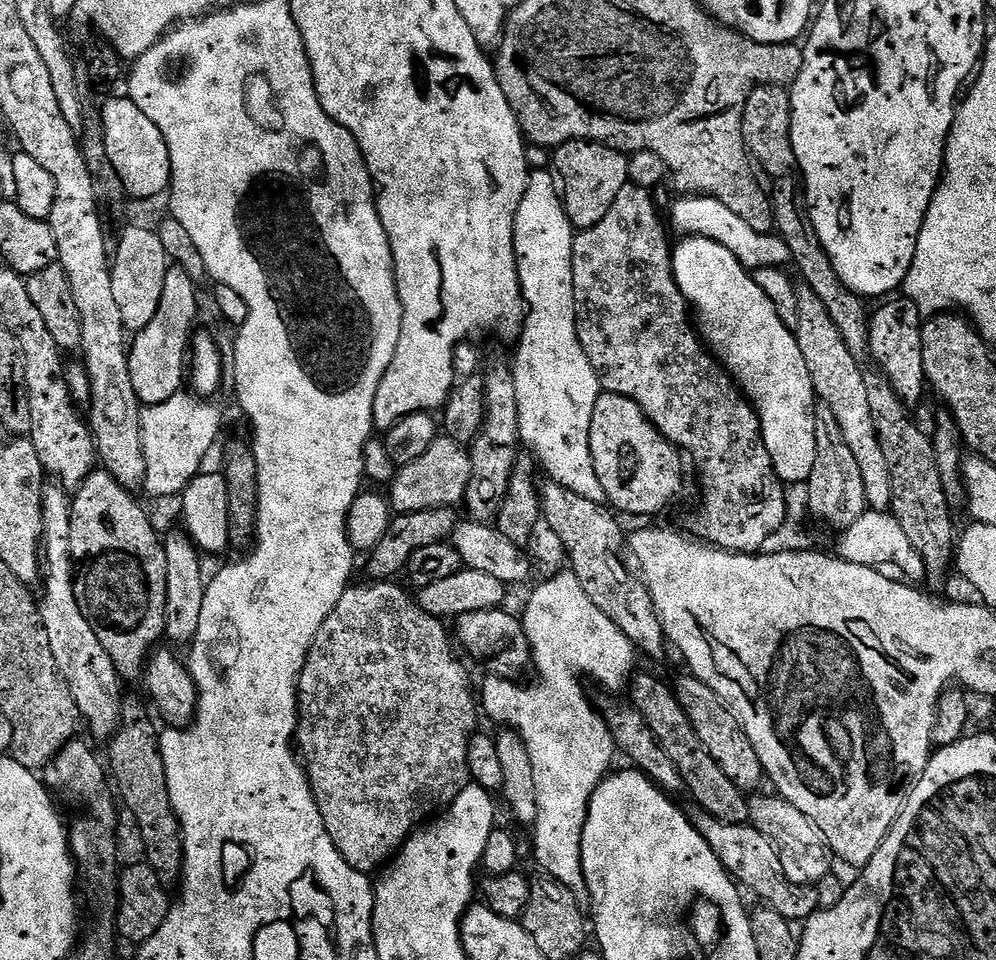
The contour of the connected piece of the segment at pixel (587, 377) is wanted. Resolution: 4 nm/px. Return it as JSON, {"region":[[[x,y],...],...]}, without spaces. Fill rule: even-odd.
{"region":[[[533,171],[528,177],[526,194],[522,194],[522,202],[514,218],[516,269],[520,275],[526,305],[524,326],[518,337],[520,345],[516,348],[516,361],[510,364],[518,398],[520,439],[527,447],[529,444],[533,448],[531,451],[539,467],[548,471],[547,479],[551,483],[560,484],[595,504],[604,504],[602,482],[598,482],[590,454],[590,418],[594,418],[594,402],[598,402],[602,389],[594,366],[590,366],[590,358],[586,358],[586,350],[582,350],[582,342],[578,342],[572,269],[573,239],[574,229],[564,209],[564,198],[560,194],[555,175],[551,171]]]}

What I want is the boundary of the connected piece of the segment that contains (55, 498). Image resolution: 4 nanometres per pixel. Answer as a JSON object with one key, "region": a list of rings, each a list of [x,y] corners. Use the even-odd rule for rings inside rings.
{"region":[[[45,487],[44,505],[42,506],[42,522],[44,523],[44,538],[42,541],[42,585],[44,584],[44,601],[39,601],[40,617],[44,623],[46,634],[50,638],[50,650],[54,654],[54,662],[62,674],[64,684],[70,686],[70,694],[74,694],[74,702],[80,711],[81,721],[101,742],[111,740],[116,729],[120,727],[120,671],[114,666],[110,654],[102,650],[102,642],[98,642],[98,634],[86,622],[82,610],[78,606],[78,598],[74,594],[74,565],[70,550],[70,518],[72,517],[72,502],[69,493],[63,487]]]}

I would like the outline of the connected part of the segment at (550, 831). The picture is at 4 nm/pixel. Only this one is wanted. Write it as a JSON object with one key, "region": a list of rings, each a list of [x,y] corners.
{"region":[[[571,570],[557,571],[537,588],[531,589],[522,623],[529,639],[531,663],[540,675],[540,681],[519,688],[515,679],[489,675],[478,696],[482,701],[483,715],[485,712],[494,723],[504,724],[500,726],[517,732],[526,746],[526,754],[530,754],[530,766],[534,766],[534,786],[538,789],[538,818],[531,832],[539,871],[562,882],[562,886],[566,886],[576,900],[584,902],[588,900],[588,887],[582,870],[582,834],[594,790],[609,775],[613,767],[612,754],[617,749],[603,715],[593,702],[591,704],[584,697],[584,688],[576,672],[597,680],[604,688],[620,688],[627,682],[636,664],[638,649],[632,645],[630,638],[626,638],[626,634],[622,634],[622,630],[618,630],[618,626],[614,626],[614,622],[610,622],[610,618],[606,618],[606,614],[602,614],[602,610],[598,610],[598,606],[594,606],[594,602],[590,602],[590,594],[582,590],[582,582],[578,582],[576,573]]]}

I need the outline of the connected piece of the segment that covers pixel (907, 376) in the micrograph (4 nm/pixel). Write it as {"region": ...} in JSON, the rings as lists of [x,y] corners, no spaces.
{"region":[[[907,298],[889,299],[880,309],[871,313],[870,342],[868,350],[875,367],[888,377],[898,398],[909,406],[915,406],[926,392],[924,359],[922,358],[922,317],[918,306]]]}

